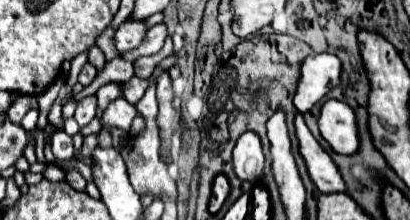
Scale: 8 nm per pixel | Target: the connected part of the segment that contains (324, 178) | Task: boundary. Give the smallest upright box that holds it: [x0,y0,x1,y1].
[294,112,344,194]

